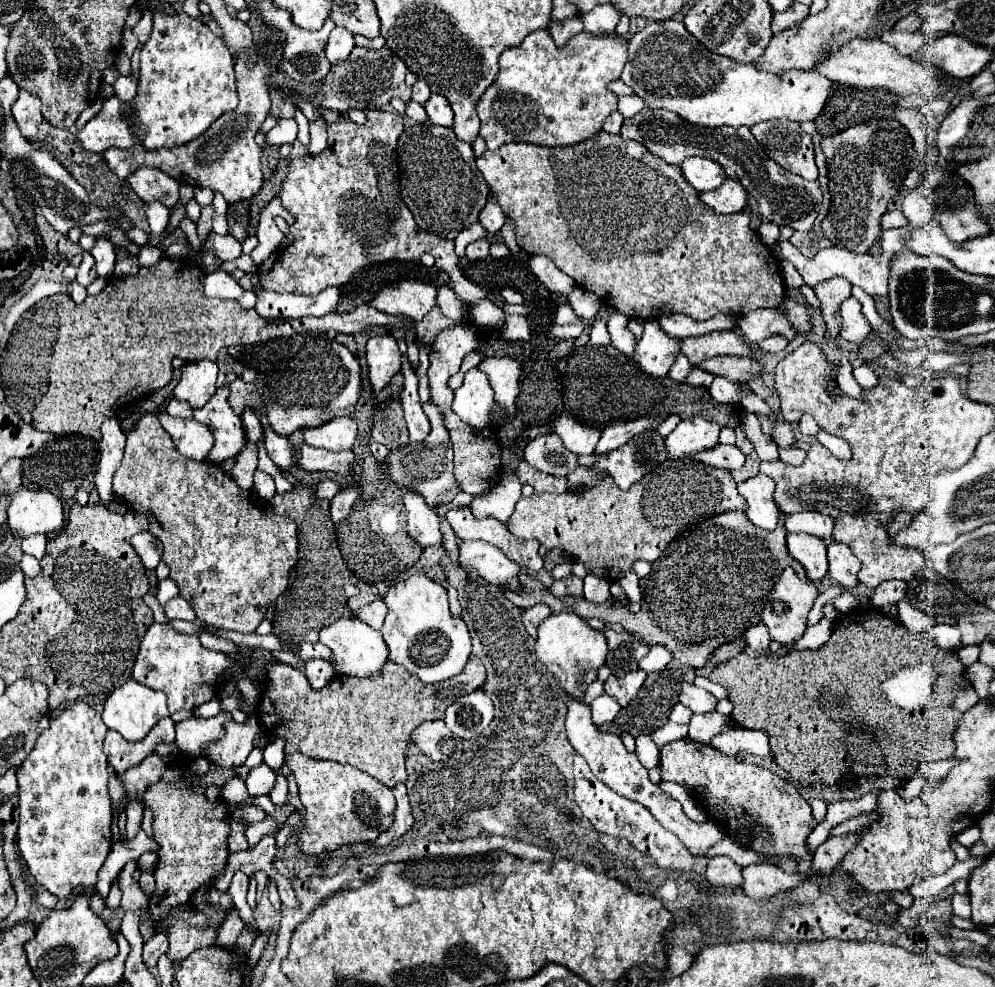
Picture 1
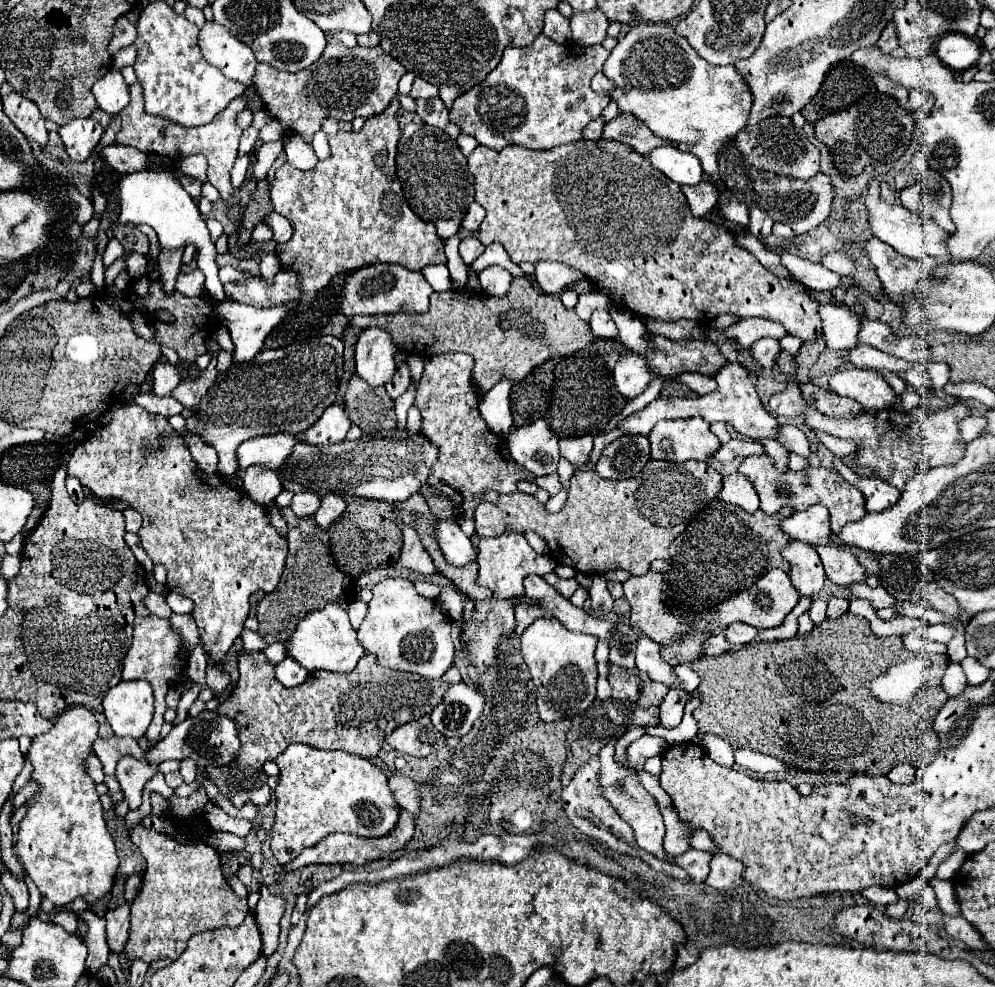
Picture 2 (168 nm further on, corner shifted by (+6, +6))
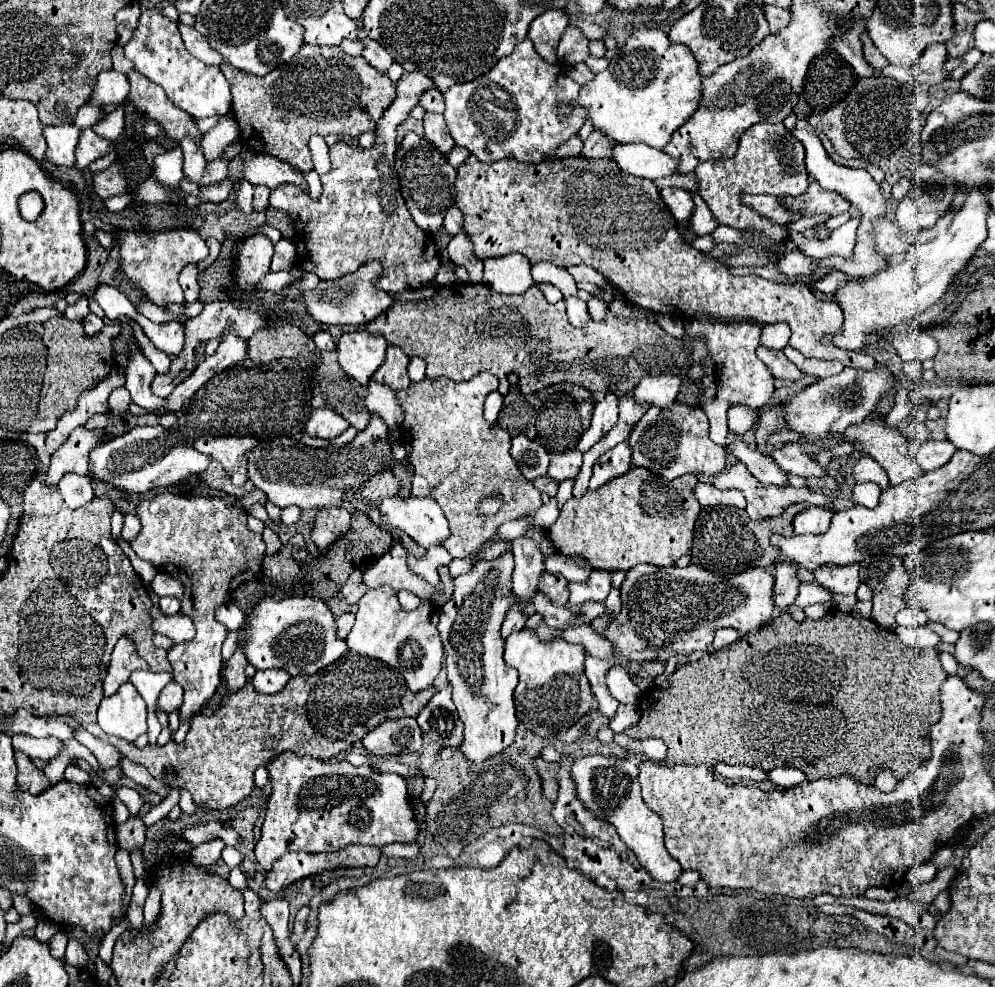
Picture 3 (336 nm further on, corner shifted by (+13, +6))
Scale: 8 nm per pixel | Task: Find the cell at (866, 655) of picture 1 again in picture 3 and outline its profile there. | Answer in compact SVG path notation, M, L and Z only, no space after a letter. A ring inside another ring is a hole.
M840 609L828 611L828 615L820 621L814 619L804 619L802 623L794 621L790 613L782 611L770 625L758 629L756 633L750 633L744 639L738 639L736 643L714 651L706 653L702 659L686 663L678 667L672 675L672 687L670 689L660 689L654 687L650 693L642 695L640 701L640 721L638 727L632 727L626 731L626 735L634 739L648 739L648 737L658 737L668 745L668 755L662 761L662 765L676 765L676 763L686 763L686 765L716 765L718 761L724 761L728 765L748 765L748 767L758 767L762 771L770 771L774 767L796 767L802 769L810 781L816 781L820 777L840 777L840 775L852 775L860 783L874 783L876 775L884 769L892 769L896 777L902 781L906 779L912 771L920 767L930 755L930 725L940 719L940 685L946 679L946 671L942 669L938 661L938 651L936 649L914 649L900 645L900 639L896 637L894 631L888 631L880 625L876 625L872 619L858 619L850 613L842 613Z

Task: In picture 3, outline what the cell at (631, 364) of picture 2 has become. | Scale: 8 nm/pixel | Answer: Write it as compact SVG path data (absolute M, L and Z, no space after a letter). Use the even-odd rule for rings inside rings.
M606 393L604 399L600 399L594 407L594 413L592 413L592 423L590 423L590 429L582 435L580 443L578 443L578 449L582 453L586 453L604 433L608 433L614 425L616 425L616 419L618 419L618 403L620 399L624 399L624 395L620 393Z

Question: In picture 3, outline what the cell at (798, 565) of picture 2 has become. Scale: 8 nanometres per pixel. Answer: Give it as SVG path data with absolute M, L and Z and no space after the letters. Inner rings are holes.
M788 559L776 563L776 571L774 571L774 577L776 577L776 583L774 583L776 607L774 607L774 611L776 613L786 609L788 605L792 605L794 599L798 597L798 593L800 593L798 569L800 569L800 565L792 563Z

